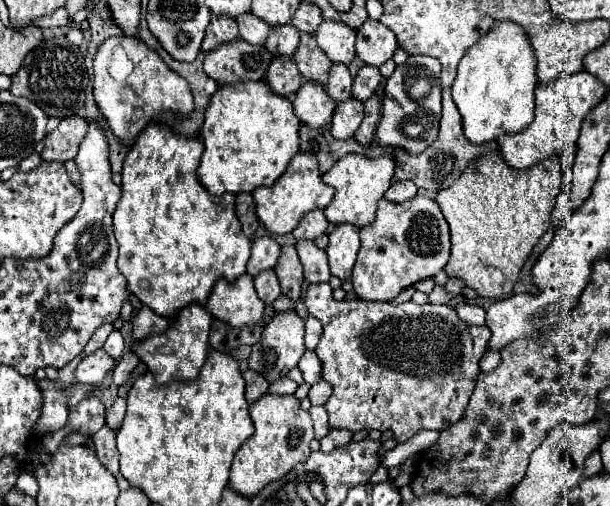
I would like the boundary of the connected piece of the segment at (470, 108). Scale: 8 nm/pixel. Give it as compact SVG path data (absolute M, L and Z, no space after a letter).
M496 21L496 25L464 53L452 85L452 99L462 115L468 141L480 145L530 125L534 119L536 83L536 55L528 33L514 21Z

